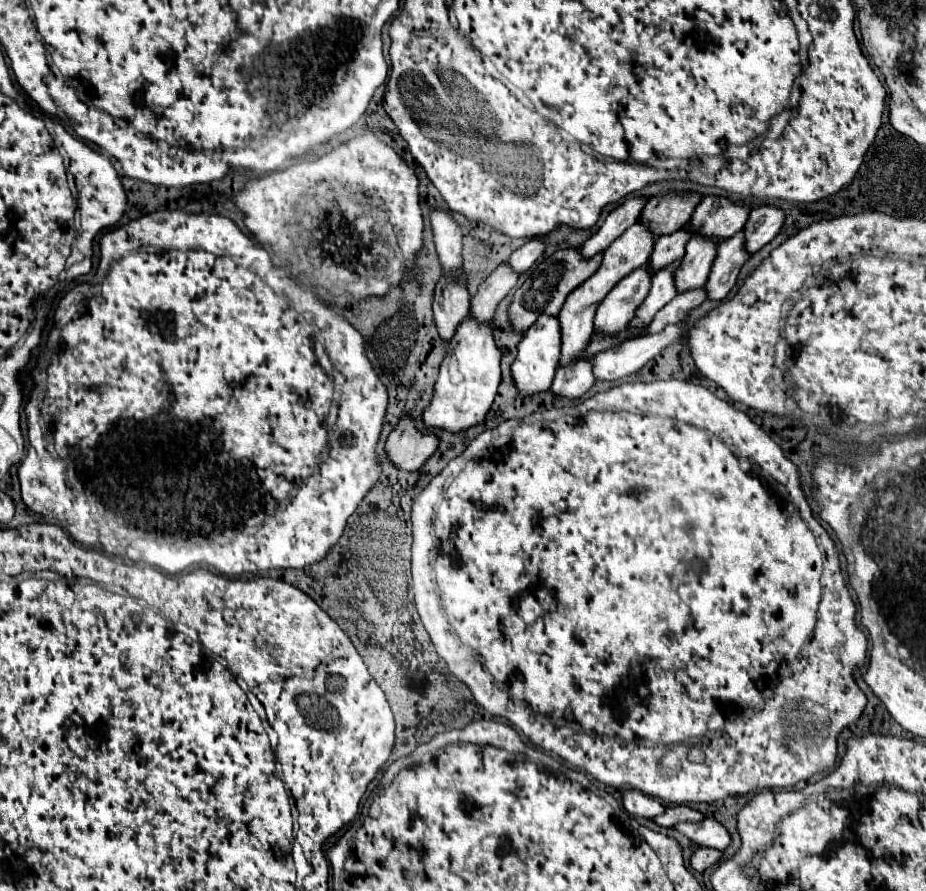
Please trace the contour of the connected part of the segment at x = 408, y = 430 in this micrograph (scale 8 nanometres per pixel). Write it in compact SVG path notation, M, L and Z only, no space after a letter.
M405 417L387 437L385 453L399 471L415 471L433 455L437 443L439 439L433 433L419 431L415 421Z

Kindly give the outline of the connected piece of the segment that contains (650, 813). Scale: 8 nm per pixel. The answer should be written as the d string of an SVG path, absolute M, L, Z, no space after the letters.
M625 789L621 793L621 805L627 813L631 813L635 817L647 817L647 819L653 819L665 811L665 805L661 801L645 795L637 789Z

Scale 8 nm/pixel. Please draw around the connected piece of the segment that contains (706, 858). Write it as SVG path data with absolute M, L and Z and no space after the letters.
M699 847L693 855L691 855L691 867L699 873L703 873L705 869L713 867L717 861L721 859L721 853L717 849L705 849L705 847Z

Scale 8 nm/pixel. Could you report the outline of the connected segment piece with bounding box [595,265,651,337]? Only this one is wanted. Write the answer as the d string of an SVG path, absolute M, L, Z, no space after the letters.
M639 267L627 275L627 279L619 281L619 287L603 299L599 311L595 315L595 333L603 337L619 335L635 315L639 303L643 303L645 295L651 287L651 275L647 275L647 267Z

